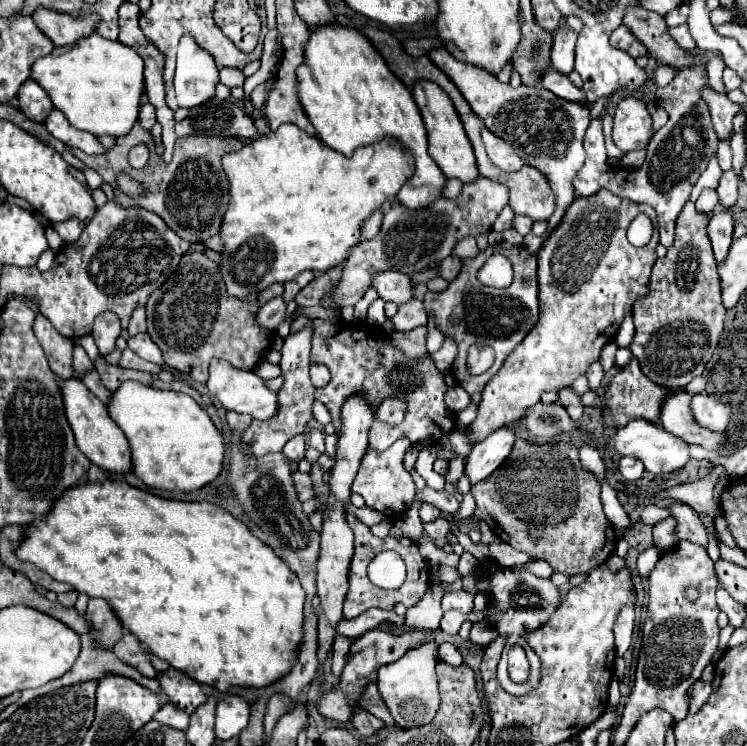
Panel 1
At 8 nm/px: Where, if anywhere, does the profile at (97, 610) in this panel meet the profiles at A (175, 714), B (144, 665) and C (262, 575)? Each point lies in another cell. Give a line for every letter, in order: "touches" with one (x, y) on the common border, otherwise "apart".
A: apart
B: touches (118, 639)
C: touches (112, 610)

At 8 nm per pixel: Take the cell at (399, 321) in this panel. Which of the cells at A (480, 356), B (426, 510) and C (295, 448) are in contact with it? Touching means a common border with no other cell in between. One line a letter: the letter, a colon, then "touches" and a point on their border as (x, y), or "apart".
A: apart
B: apart
C: apart

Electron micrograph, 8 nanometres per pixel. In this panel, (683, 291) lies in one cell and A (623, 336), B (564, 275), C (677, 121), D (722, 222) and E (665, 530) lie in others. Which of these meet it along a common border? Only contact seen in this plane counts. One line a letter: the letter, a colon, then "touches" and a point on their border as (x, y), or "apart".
A: touches (634, 329)
B: touches (647, 285)
C: touches (676, 223)
D: touches (709, 241)
E: apart

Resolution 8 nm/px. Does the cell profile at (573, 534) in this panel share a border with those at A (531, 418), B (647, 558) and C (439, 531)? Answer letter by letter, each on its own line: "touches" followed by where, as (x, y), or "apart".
A: touches (544, 443)
B: apart
C: apart

